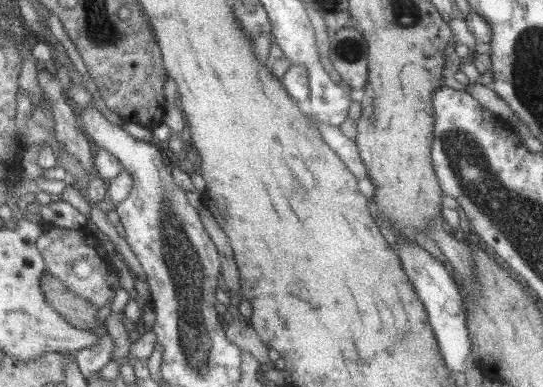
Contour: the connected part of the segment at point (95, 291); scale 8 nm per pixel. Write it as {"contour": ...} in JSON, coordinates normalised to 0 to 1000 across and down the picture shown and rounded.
{"contour":[[[99,584],[77,597],[66,630],[85,700],[110,721],[138,762],[168,783],[179,801],[208,778],[212,757],[223,744],[219,705],[171,602],[155,589],[138,594]]]}

